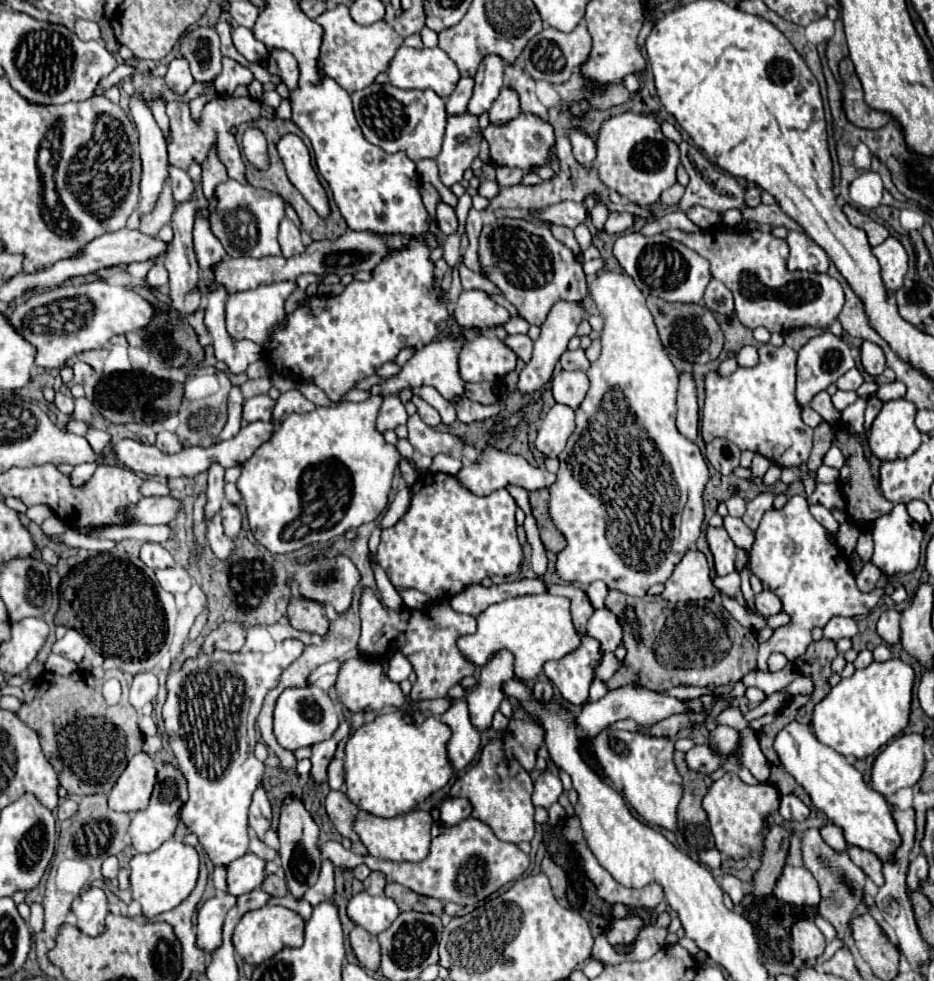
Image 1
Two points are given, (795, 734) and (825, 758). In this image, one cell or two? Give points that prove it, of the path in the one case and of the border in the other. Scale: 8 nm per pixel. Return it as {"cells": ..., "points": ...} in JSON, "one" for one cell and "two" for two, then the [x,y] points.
{"cells":"one","points":[[810,744]]}

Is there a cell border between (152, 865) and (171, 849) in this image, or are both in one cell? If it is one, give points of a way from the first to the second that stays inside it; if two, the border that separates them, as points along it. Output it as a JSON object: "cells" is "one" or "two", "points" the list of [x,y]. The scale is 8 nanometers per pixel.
{"cells":"one","points":[[161,858]]}

